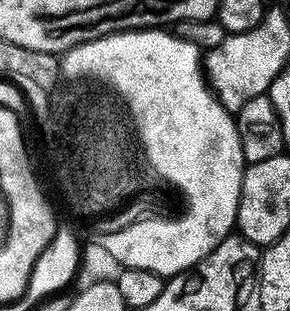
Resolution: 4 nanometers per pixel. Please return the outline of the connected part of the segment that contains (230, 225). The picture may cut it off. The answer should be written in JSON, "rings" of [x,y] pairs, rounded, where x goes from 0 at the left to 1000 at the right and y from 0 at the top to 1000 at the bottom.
{"rings":[[[486,90],[386,103],[372,116],[255,148],[203,183],[203,199],[224,248],[245,251],[269,212],[297,212],[303,232],[348,232],[372,244],[372,257],[400,257],[414,283],[452,293],[462,344],[476,367],[490,367],[497,450],[510,450],[510,489],[524,489],[538,540],[552,540],[552,553],[579,563],[579,579],[607,579],[607,592],[648,617],[648,695],[621,695],[621,707],[524,707],[524,720],[469,720],[469,733],[441,733],[441,746],[369,759],[338,788],[341,807],[376,810],[390,839],[428,862],[517,868],[569,894],[662,862],[814,733],[821,637],[848,537],[803,363],[772,350],[710,267],[693,158],[614,122],[590,100]]]}

